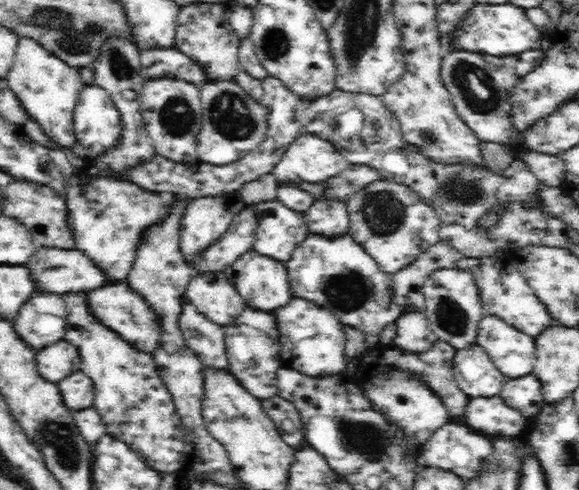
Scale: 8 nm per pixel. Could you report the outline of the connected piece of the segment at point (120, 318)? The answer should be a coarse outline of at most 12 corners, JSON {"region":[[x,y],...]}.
{"region":[[127,283],[88,292],[88,304],[139,351],[162,348],[160,316]]}

